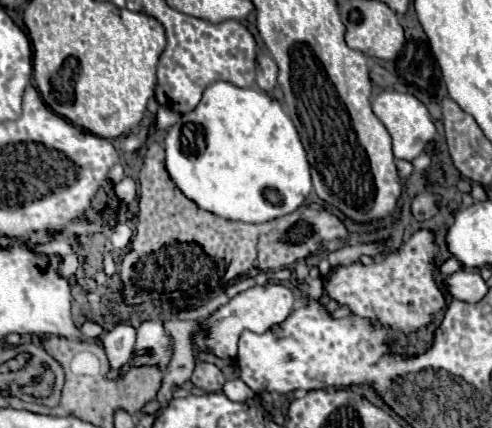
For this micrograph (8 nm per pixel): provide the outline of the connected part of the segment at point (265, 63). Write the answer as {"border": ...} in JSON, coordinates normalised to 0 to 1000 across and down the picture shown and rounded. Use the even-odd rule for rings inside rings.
{"border":[[[524,121],[524,164],[520,164],[520,196],[528,210],[537,215],[553,215],[561,206],[561,173],[565,173],[565,154],[549,131],[537,131],[533,121]]]}

